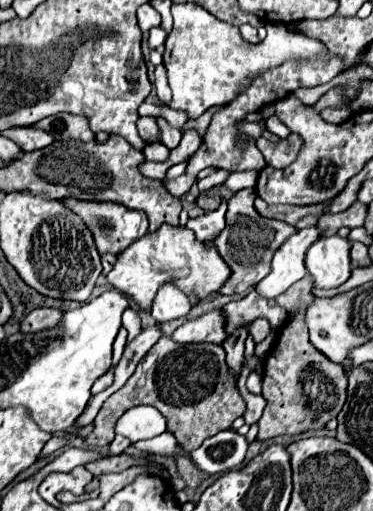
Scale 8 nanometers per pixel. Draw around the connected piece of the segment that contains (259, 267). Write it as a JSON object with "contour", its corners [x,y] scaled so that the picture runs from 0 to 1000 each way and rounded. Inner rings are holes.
{"contour":[[[643,370],[627,378],[627,386],[611,393],[611,417],[606,417],[606,444],[590,456],[590,464],[574,472],[584,483],[584,495],[601,503],[601,511],[622,526],[622,542],[606,550],[606,558],[590,566],[601,577],[627,577],[627,573],[660,573],[676,566],[686,554],[697,554],[718,538],[718,523],[729,511],[735,491],[799,448],[756,436],[751,429],[708,429],[692,421],[686,405],[676,405],[686,389],[686,370]]]}

